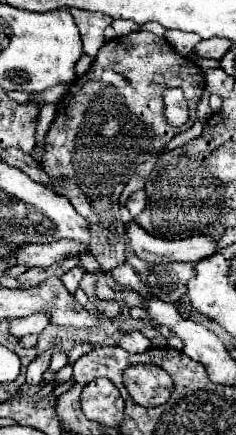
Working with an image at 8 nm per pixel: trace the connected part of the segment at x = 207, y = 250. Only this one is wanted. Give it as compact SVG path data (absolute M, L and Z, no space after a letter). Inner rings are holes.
M137 222L127 224L127 240L131 250L149 264L167 264L167 262L199 262L207 254L213 254L215 240L205 236L189 236L185 240L167 240L157 238L143 230Z

